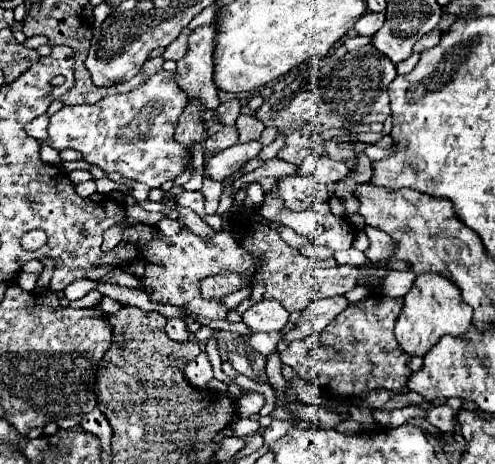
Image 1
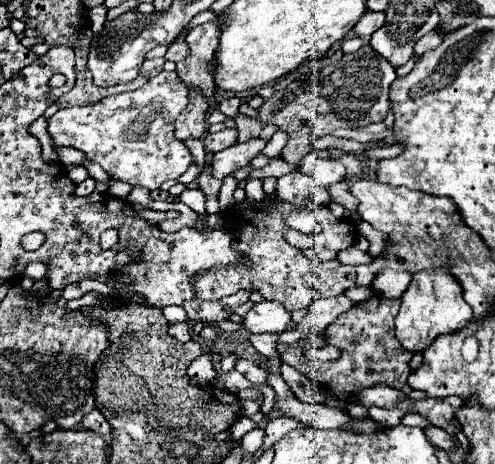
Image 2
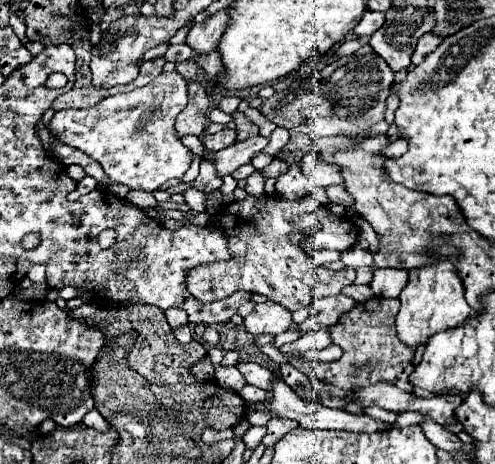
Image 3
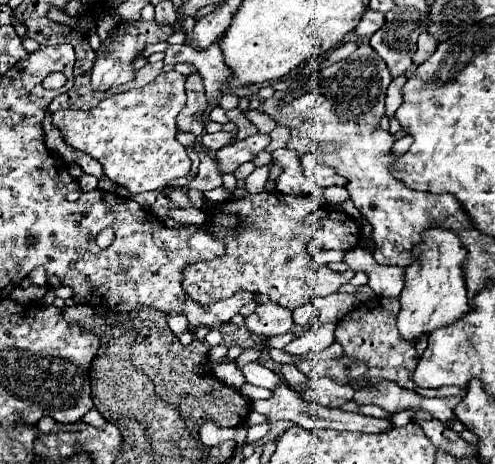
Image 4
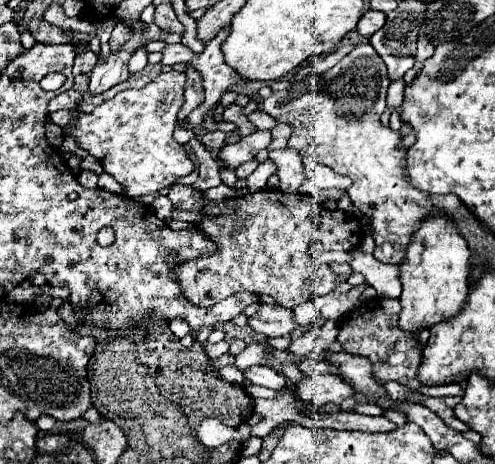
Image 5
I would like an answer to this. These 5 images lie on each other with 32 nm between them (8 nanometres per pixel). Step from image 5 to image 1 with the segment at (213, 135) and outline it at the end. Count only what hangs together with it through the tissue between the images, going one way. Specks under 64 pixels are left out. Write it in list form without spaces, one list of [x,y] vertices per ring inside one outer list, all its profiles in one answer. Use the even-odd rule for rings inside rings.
[[[224,126],[220,132],[216,132],[214,136],[206,138],[206,142],[204,142],[204,146],[206,146],[206,150],[210,154],[222,152],[222,150],[234,146],[234,144],[238,144],[238,130],[236,130],[236,126]]]

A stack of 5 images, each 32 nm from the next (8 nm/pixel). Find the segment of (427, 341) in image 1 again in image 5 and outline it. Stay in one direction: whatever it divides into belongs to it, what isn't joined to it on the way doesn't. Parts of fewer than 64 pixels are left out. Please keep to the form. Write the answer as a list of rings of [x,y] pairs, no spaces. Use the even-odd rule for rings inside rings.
[[[432,216],[424,220],[422,228],[412,236],[412,242],[408,244],[406,264],[400,266],[400,330],[408,334],[422,332],[434,324],[450,320],[456,316],[456,312],[460,312],[460,308],[464,308],[464,300],[468,296],[468,260],[468,242],[446,216]]]

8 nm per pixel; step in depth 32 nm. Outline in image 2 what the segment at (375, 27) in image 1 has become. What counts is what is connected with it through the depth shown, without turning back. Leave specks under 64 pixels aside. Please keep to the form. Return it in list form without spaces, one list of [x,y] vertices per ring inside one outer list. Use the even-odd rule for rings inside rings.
[[[366,12],[360,20],[358,20],[358,24],[354,26],[354,32],[358,34],[358,36],[372,36],[380,26],[384,24],[384,12]]]

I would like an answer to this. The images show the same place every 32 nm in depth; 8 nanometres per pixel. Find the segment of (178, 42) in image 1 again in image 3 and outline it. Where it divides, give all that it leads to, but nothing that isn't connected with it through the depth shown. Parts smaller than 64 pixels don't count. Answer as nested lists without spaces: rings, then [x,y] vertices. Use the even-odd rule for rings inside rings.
[[[170,44],[164,58],[166,62],[178,63],[182,60],[190,60],[194,56],[196,54],[192,52],[192,48],[188,48],[188,44]]]

